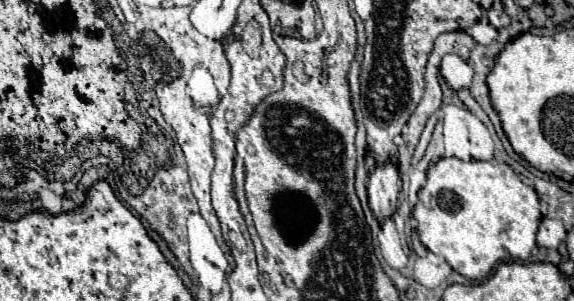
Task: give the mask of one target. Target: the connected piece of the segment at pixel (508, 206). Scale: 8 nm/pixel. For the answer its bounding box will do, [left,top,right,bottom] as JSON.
[412,158,542,280]

